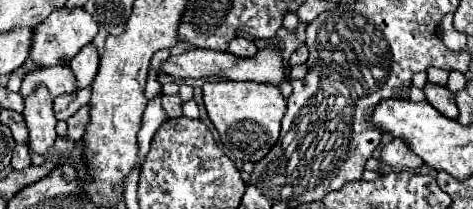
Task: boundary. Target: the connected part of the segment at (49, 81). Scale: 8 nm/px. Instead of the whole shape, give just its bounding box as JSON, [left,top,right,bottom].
[21,66,79,96]

